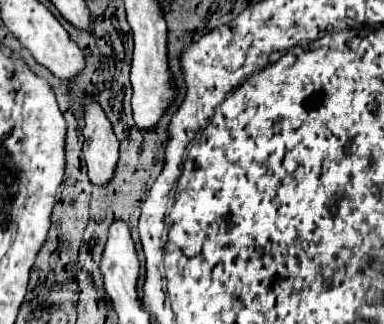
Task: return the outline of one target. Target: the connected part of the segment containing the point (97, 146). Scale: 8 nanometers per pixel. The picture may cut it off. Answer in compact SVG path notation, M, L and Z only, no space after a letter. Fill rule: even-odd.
M84 93L84 161L92 183L110 181L118 163L118 139L94 95Z

